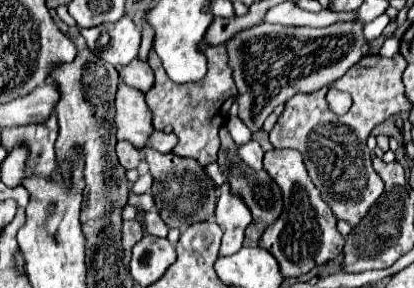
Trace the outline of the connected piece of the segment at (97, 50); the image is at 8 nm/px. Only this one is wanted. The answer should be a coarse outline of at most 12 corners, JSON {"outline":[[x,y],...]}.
{"outline":[[128,18],[80,32],[92,54],[130,64],[140,30]]}

